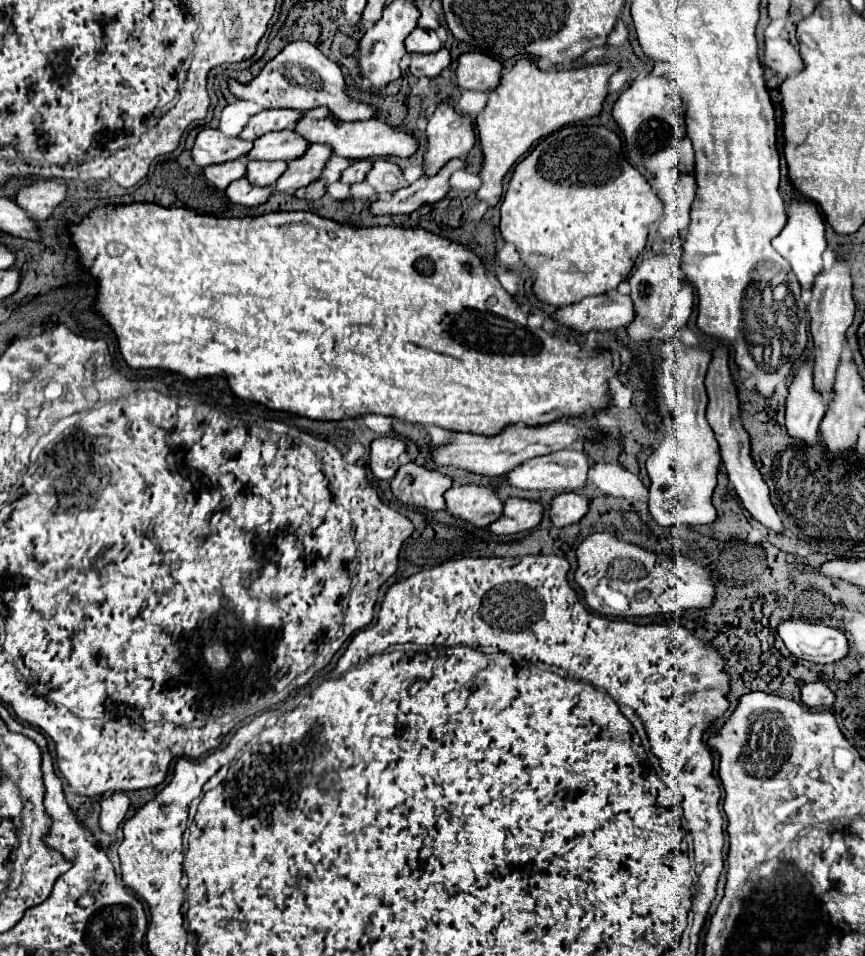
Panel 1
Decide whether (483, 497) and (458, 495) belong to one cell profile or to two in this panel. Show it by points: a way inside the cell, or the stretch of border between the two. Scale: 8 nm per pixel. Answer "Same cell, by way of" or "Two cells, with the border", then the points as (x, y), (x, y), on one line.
Same cell, by way of (470, 497)

